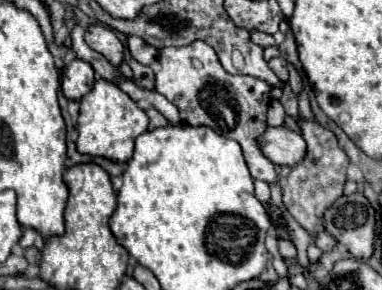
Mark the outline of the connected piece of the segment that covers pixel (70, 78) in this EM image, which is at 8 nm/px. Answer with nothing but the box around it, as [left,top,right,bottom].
[62,59,94,101]

